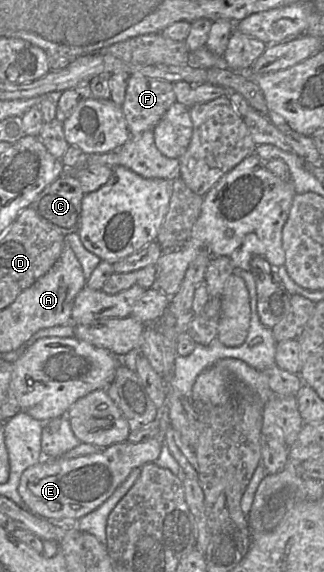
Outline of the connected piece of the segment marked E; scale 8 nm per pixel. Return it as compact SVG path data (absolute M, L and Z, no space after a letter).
M156 437L145 442L116 443L101 453L72 459L43 458L23 471L18 485L25 508L49 521L78 521L102 505L126 480L134 468L154 462L160 455L161 443Z

